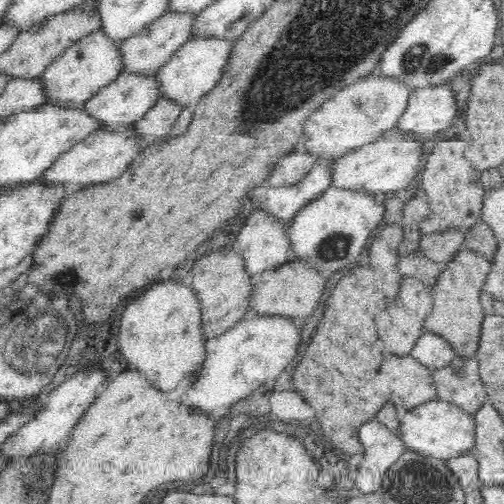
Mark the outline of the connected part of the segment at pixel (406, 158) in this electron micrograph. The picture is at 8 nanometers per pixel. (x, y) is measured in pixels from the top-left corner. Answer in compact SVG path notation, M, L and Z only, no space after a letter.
M392 128L374 142L364 143L348 154L333 160L329 166L330 186L340 190L363 191L379 198L396 190L411 188L413 178L420 168L420 152L422 152L420 144L396 128Z

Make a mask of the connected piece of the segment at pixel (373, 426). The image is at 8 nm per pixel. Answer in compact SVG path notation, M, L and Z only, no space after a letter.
M377 420L362 424L358 428L358 438L362 442L364 456L356 472L356 488L364 493L379 492L383 478L397 463L405 444L398 432L390 431Z

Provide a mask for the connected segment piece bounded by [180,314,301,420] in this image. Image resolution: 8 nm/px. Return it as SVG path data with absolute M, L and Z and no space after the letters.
M247 314L227 331L207 339L203 344L203 361L192 386L182 394L180 404L186 411L196 411L208 418L218 418L230 406L240 404L244 396L260 388L292 362L301 336L296 320Z

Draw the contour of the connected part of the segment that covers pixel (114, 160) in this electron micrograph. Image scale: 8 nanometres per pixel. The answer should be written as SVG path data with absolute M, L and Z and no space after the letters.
M105 130L92 131L87 134L80 142L70 147L70 150L60 155L56 162L52 163L40 176L39 182L46 186L61 186L62 188L87 188L96 184L108 184L121 177L133 158L144 147L143 142L135 138L135 134L128 130L122 132L109 133Z

